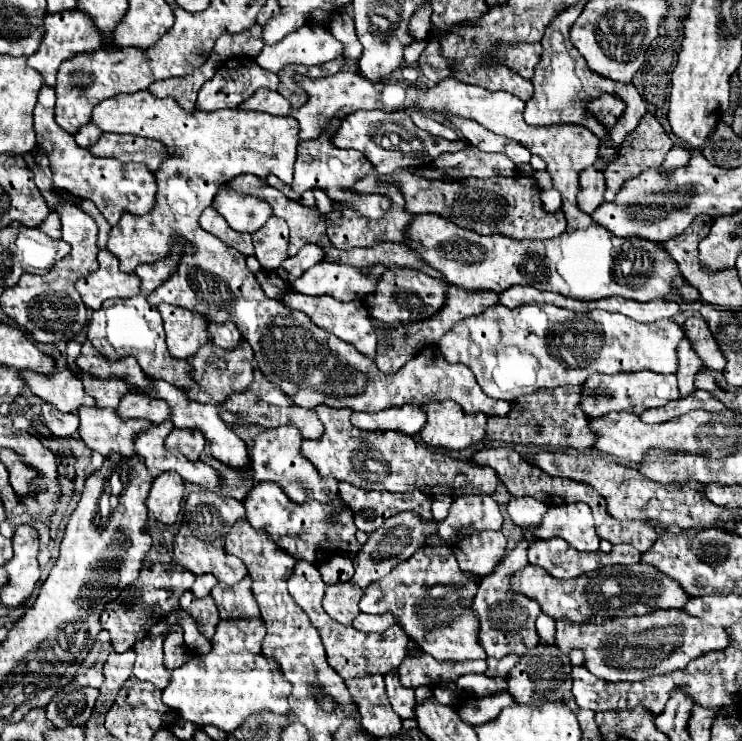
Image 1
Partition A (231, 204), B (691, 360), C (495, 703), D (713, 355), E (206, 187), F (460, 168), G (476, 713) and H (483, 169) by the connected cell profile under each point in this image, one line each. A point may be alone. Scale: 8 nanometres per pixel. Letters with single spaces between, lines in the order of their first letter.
A
B
C G
D
E
F H

